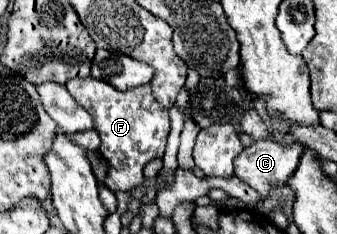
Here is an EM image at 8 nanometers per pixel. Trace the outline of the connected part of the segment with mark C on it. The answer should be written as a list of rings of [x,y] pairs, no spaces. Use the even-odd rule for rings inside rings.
[[[271,138],[257,140],[235,158],[235,176],[257,190],[259,196],[267,196],[271,184],[289,184],[301,154],[301,144],[285,148]]]

